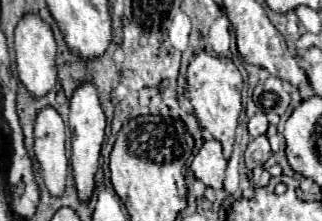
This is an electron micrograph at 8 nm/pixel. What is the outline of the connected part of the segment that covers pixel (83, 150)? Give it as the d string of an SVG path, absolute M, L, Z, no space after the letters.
M83 83L71 99L71 113L69 113L69 127L73 131L73 153L71 153L71 167L75 189L81 203L87 203L95 191L95 175L99 169L99 151L105 137L105 115L97 99L97 91L91 83Z

